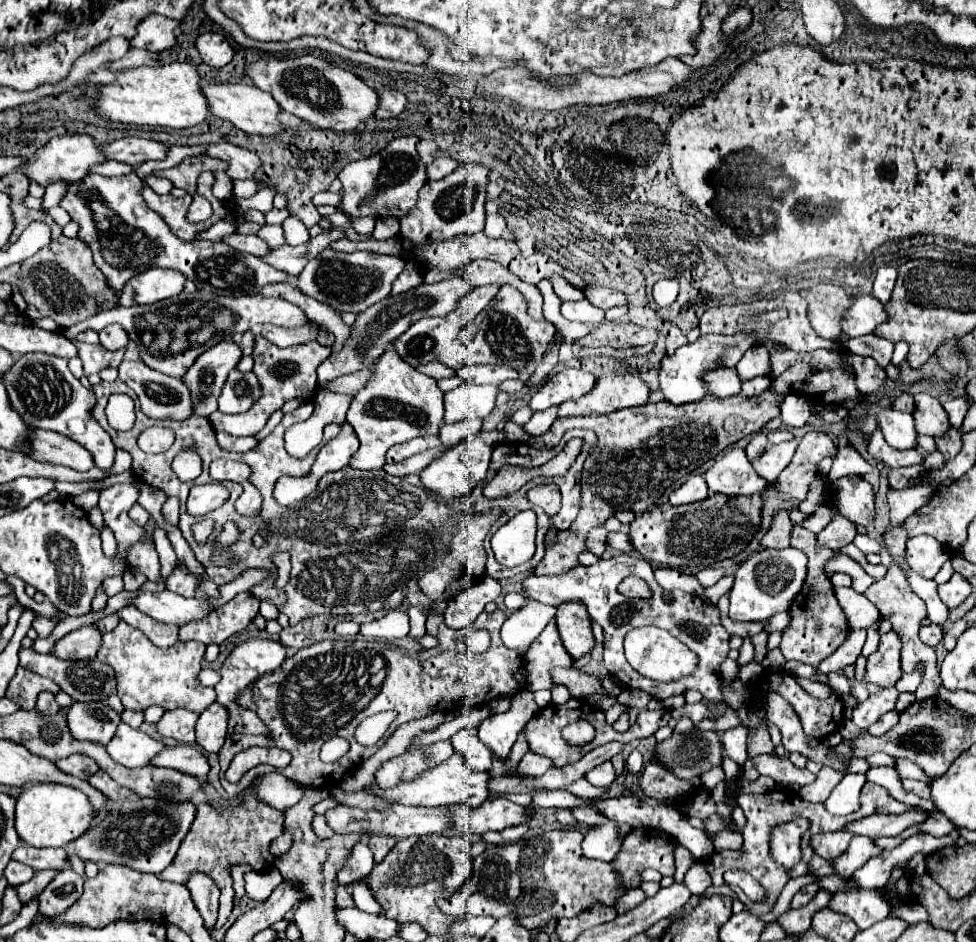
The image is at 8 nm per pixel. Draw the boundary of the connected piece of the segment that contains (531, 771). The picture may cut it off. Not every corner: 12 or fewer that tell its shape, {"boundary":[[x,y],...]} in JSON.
{"boundary":[[528,751],[520,771],[532,777],[544,775],[552,767],[550,759]]}

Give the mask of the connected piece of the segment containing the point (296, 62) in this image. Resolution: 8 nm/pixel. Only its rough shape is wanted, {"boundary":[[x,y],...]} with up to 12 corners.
{"boundary":[[316,55],[260,59],[244,75],[284,111],[354,131],[378,95]]}

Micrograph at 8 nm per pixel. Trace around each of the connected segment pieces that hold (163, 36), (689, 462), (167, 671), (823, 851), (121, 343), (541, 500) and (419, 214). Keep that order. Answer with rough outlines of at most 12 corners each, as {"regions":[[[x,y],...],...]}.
{"regions":[[[148,15],[130,47],[160,53],[174,47],[178,21]],[[778,395],[660,401],[556,419],[598,441],[582,507],[534,575],[560,575],[586,533],[648,511],[694,469],[780,415]],[[120,621],[98,659],[112,665],[124,709],[216,701],[198,683],[204,643],[152,645]],[[848,831],[818,833],[810,847],[824,859],[844,853],[854,835]],[[118,323],[106,325],[100,345],[106,349],[122,349],[128,335]],[[538,485],[526,493],[532,505],[556,515],[554,485]],[[488,167],[426,181],[400,219],[414,245],[484,229]]]}

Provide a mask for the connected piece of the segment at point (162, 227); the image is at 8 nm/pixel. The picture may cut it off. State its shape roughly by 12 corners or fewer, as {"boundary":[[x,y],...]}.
{"boundary":[[136,173],[88,175],[60,203],[120,293],[150,267],[200,291],[288,279],[224,243],[178,239]]}

